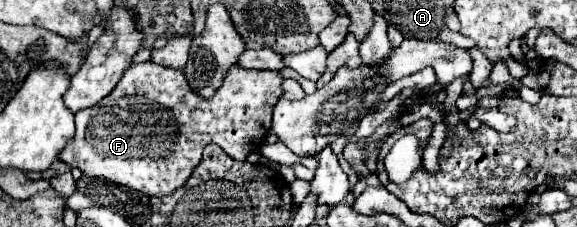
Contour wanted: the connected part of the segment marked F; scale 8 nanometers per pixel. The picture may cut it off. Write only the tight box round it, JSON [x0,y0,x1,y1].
[60,36,282,196]

